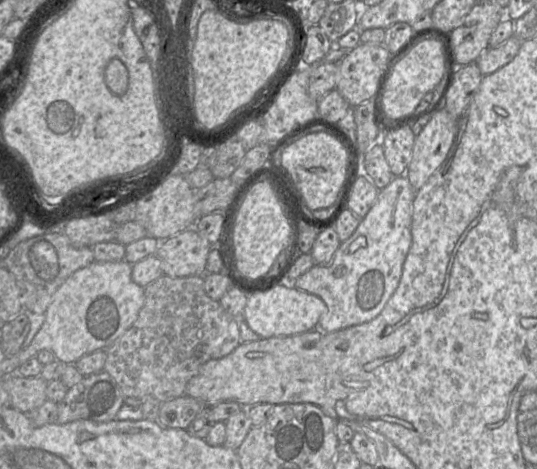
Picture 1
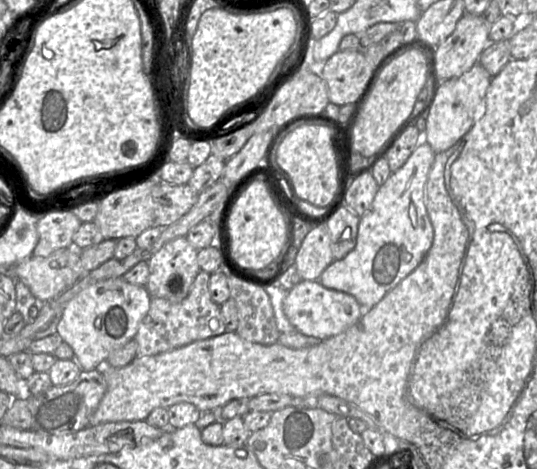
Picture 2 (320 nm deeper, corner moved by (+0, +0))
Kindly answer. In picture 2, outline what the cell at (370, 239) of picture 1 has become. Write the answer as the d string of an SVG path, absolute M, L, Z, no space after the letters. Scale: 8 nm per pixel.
M422 139L405 164L379 186L370 208L360 216L356 246L321 274L319 282L325 288L352 295L364 310L370 310L422 262L434 238L425 204L426 182L434 159L435 152Z

